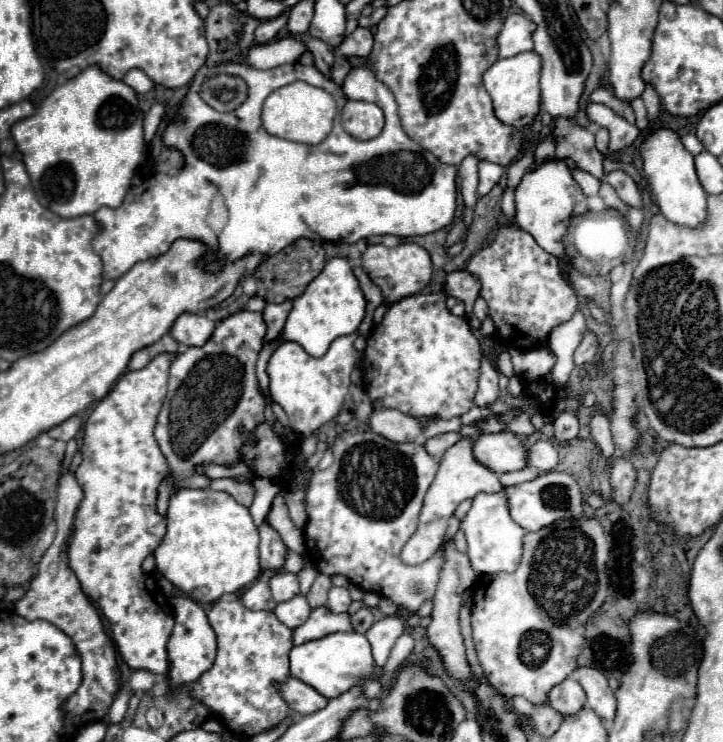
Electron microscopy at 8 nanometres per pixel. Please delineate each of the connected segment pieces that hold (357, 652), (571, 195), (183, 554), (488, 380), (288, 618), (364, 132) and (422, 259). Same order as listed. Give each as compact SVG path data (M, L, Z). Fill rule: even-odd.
M331 633L321 639L313 639L301 645L295 645L289 653L291 675L301 679L303 683L315 687L323 697L331 699L339 693L345 693L351 685L363 683L365 697L379 697L381 685L379 681L367 681L367 677L375 671L371 661L371 647L367 645L365 635L361 633Z
M547 161L547 163L535 163L521 179L521 183L515 189L515 221L517 225L531 233L533 239L541 249L555 255L557 259L565 257L565 245L563 237L567 233L569 219L573 215L587 213L587 197L583 195L581 187L573 181L571 171L565 161Z
M181 489L171 495L167 533L155 549L155 565L177 589L195 601L213 603L223 593L251 585L259 573L259 531L245 505L213 489Z
M483 355L481 357L481 375L479 375L479 389L475 395L477 407L487 407L499 397L499 373L491 365L491 361Z
M295 595L293 599L289 601L283 601L283 603L277 603L275 607L275 615L281 623L285 623L287 627L295 629L299 625L303 625L303 621L307 621L311 613L311 607L307 603L307 597L305 595Z
M347 99L341 111L343 129L355 139L373 139L383 129L383 111L375 103Z
M401 243L391 249L385 245L369 245L367 251L363 253L363 269L373 279L373 283L381 287L385 303L393 303L401 297L409 297L417 293L429 283L433 273L429 253L415 243Z

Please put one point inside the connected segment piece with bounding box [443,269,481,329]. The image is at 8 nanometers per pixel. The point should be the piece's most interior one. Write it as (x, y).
(459, 284)

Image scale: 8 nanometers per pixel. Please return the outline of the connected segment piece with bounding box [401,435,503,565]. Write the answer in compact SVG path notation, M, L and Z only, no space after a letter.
M479 435L463 437L461 441L457 441L453 447L449 447L445 451L441 465L439 465L439 471L435 475L435 481L431 483L431 487L425 495L417 533L405 543L405 547L401 551L401 561L405 565L421 565L423 561L427 561L429 557L433 557L437 553L437 549L443 543L445 531L447 531L447 521L449 521L451 513L455 513L455 509L461 501L473 499L477 493L497 493L503 489L499 483L499 475L475 459L473 443L477 437Z

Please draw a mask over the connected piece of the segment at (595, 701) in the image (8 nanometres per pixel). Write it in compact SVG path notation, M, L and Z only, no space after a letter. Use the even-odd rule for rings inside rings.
M577 669L571 677L579 681L587 695L587 705L603 719L613 721L617 713L617 699L611 687L607 685L607 677L599 673L599 669Z

